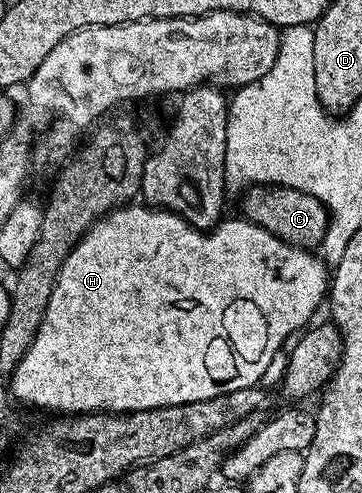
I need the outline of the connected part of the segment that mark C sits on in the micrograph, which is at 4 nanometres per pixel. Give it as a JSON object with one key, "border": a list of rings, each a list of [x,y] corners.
{"border":[[[252,185],[242,197],[242,216],[254,225],[260,225],[265,231],[277,235],[277,239],[296,245],[299,249],[315,251],[322,246],[329,214],[321,199],[284,185]]]}

